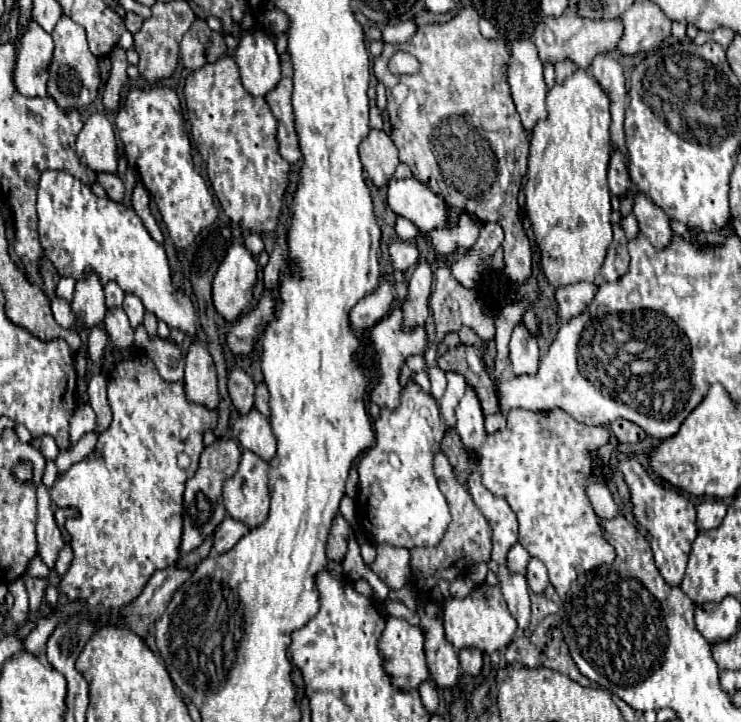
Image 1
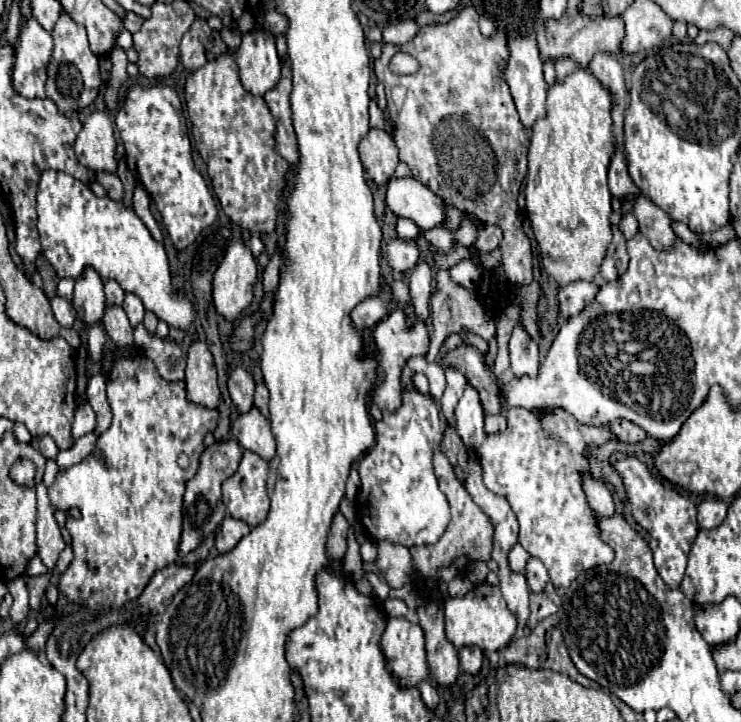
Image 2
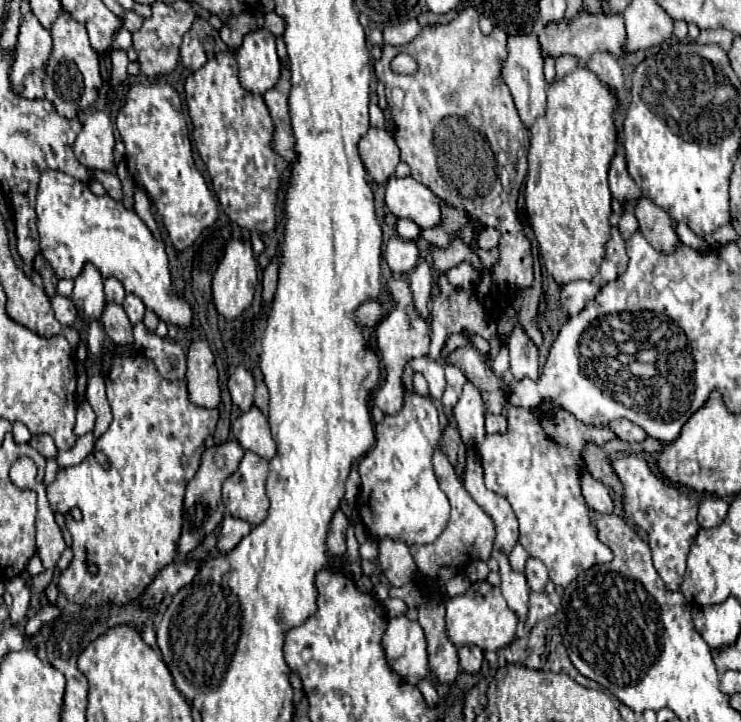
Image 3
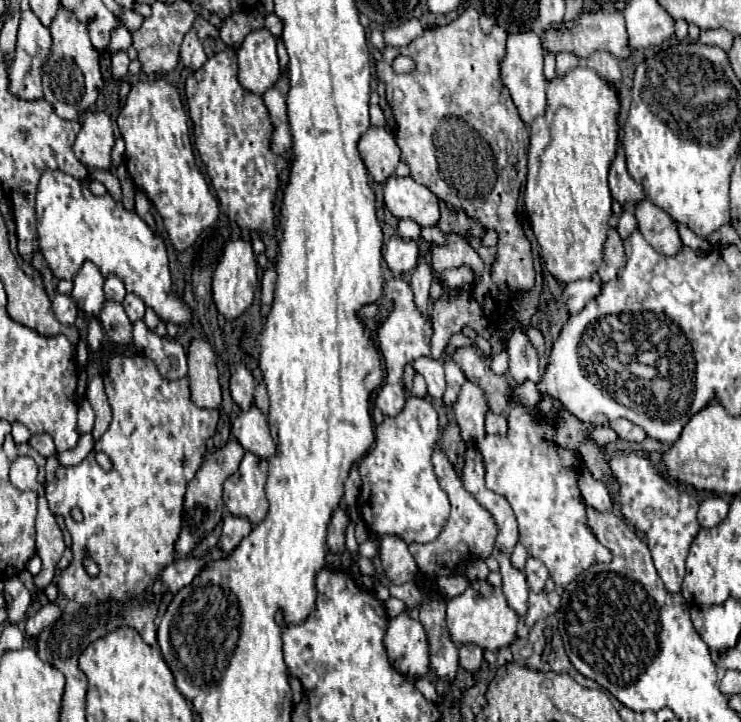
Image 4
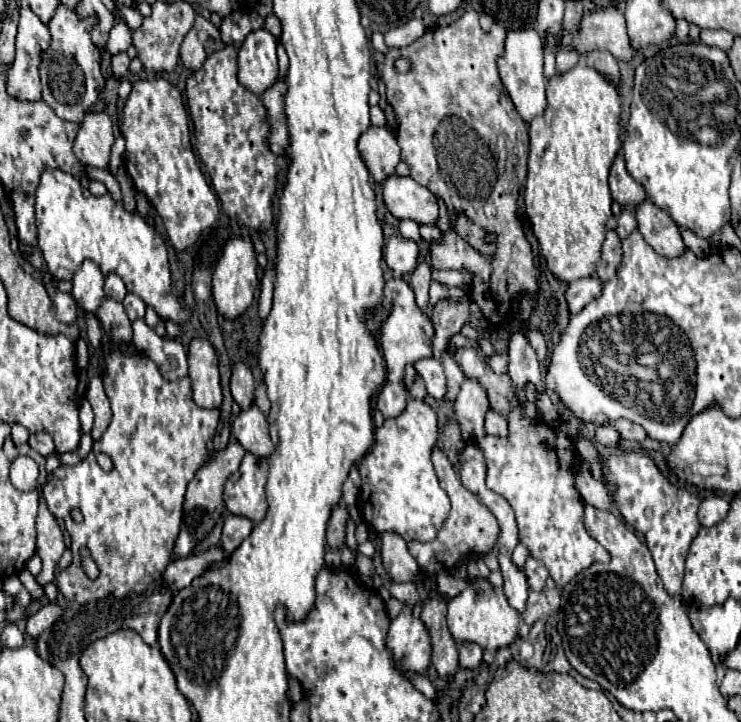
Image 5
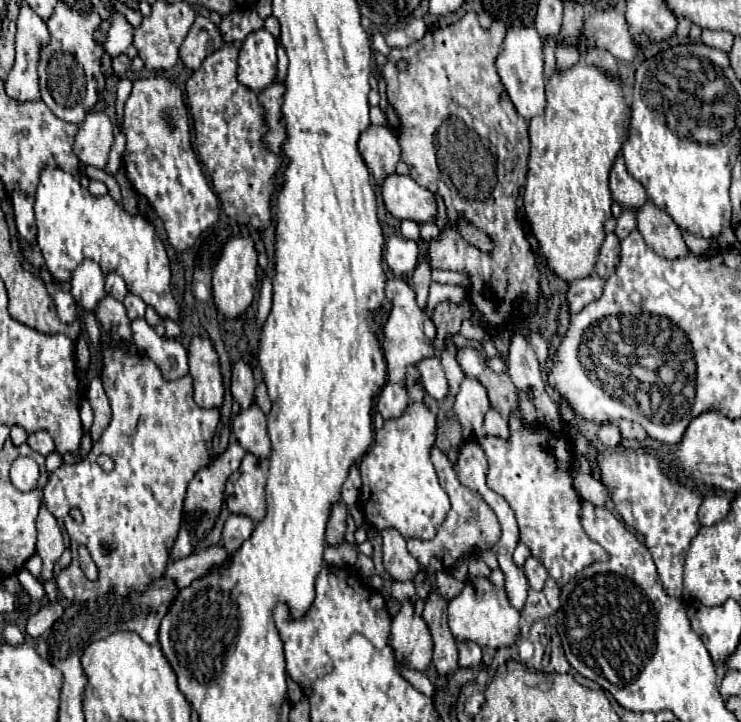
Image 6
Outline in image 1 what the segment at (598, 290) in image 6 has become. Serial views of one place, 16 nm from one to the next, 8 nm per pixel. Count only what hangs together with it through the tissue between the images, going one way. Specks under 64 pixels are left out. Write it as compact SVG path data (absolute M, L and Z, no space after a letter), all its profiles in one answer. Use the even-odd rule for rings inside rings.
M574 284L558 288L554 294L554 312L560 320L570 320L584 312L584 308L592 302L596 294L596 284Z

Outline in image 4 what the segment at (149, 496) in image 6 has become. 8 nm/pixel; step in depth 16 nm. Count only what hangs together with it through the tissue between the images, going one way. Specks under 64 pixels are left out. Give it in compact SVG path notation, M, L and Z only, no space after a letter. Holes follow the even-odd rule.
M118 356L110 358L108 374L104 378L106 396L112 406L112 424L96 442L94 452L90 452L80 464L58 468L54 482L46 486L48 504L54 514L66 518L66 528L72 536L72 564L60 572L58 590L78 604L100 604L100 602L126 602L134 596L146 592L148 584L174 562L174 544L182 528L182 502L188 480L196 474L206 452L206 438L214 434L218 422L218 410L206 410L190 400L188 380L178 382L164 380L150 358L146 356ZM96 452L106 452L112 468L106 472L96 462ZM80 508L84 520L72 522L70 510ZM84 552L96 562L98 576L92 578L84 570Z

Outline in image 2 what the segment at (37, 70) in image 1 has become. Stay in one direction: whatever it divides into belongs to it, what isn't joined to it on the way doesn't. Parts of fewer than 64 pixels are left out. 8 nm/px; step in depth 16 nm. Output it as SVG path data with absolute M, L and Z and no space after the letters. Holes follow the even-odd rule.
M26 16L16 48L16 64L12 72L16 92L28 98L44 98L44 84L48 78L46 68L54 48L52 36L36 22L36 18Z

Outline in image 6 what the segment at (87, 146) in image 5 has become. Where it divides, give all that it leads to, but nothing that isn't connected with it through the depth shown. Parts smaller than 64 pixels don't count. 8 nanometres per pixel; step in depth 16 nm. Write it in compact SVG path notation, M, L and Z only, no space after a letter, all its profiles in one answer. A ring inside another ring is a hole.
M88 112L74 142L74 154L84 166L106 168L114 142L112 120L104 112Z

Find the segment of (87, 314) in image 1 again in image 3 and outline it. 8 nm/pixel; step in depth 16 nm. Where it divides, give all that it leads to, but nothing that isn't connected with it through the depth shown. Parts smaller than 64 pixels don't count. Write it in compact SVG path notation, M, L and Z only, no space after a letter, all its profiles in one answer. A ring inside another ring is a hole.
M92 264L84 266L82 274L74 280L72 302L76 304L78 316L88 324L94 320L100 320L100 312L104 310L106 298L104 298L102 282L104 280L100 272Z

